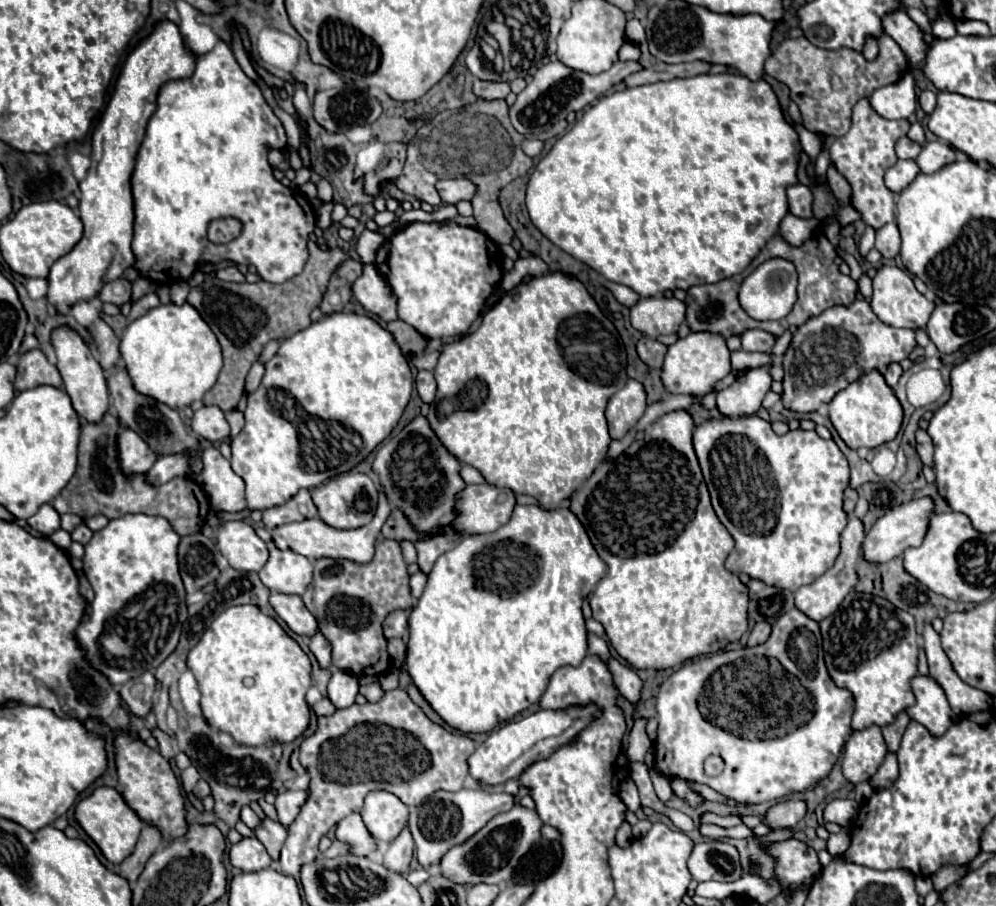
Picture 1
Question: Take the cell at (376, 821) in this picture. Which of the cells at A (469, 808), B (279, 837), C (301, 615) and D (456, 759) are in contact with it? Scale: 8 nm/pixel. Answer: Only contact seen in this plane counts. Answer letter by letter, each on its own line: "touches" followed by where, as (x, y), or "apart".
A: touches (407, 816)
B: apart
C: apart
D: touches (387, 792)

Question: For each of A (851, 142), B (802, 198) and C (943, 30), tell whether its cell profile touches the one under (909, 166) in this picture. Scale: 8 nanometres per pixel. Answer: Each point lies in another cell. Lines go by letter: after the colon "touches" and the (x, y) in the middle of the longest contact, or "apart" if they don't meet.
A: touches (884, 180)
B: apart
C: apart

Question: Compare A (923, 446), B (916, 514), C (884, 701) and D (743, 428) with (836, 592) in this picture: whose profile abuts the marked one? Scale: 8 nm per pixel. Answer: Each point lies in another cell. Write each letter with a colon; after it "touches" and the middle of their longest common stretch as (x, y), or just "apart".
A: apart
B: touches (862, 544)
C: touches (838, 606)
D: touches (834, 562)

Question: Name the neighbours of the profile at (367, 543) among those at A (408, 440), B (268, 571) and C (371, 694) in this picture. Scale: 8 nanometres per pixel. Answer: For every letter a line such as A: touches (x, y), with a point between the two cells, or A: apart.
A: touches (386, 498)
B: touches (301, 555)
C: apart

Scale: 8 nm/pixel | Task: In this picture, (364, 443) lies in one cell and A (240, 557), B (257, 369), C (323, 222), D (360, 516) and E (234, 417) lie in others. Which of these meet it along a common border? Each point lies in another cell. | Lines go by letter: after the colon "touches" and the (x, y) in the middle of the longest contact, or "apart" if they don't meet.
A: touches (235, 519)
B: touches (260, 380)
C: apart
D: touches (332, 478)
E: touches (242, 426)

